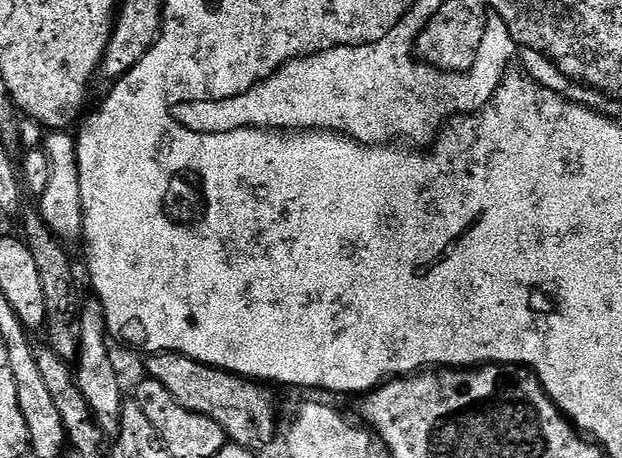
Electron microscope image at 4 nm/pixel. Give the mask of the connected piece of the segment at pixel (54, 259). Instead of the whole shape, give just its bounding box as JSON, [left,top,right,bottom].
[21,210,81,361]

